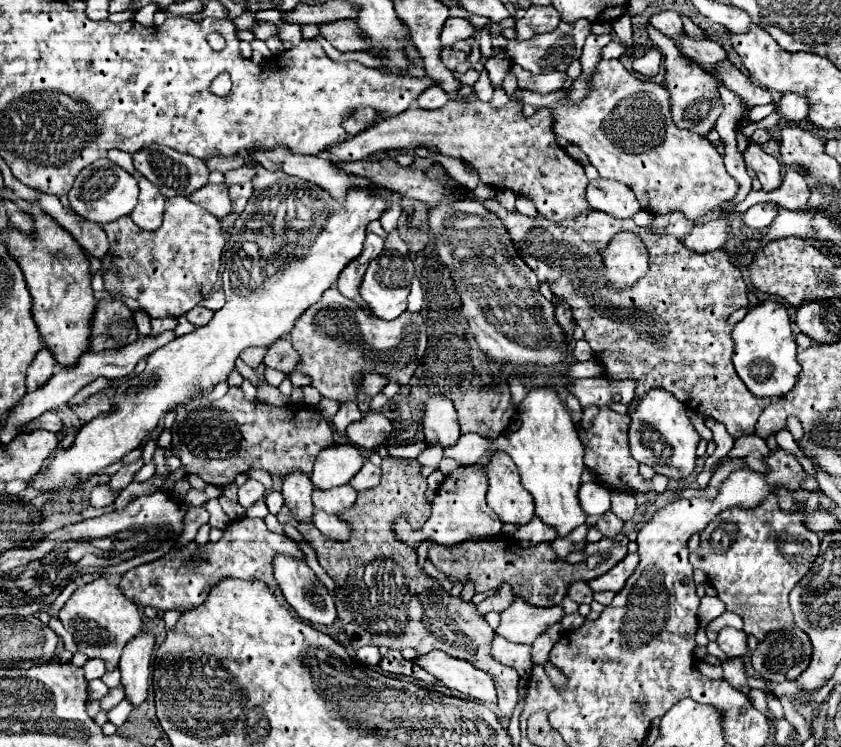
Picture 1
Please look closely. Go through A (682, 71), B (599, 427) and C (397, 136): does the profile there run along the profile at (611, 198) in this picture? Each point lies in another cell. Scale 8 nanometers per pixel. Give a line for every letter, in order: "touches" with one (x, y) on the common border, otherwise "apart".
A: apart
B: apart
C: touches (586, 198)

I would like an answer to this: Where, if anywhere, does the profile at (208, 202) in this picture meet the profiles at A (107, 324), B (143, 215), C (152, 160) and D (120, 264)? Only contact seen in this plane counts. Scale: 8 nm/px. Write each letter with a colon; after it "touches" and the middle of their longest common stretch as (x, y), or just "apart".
A: apart
B: apart
C: touches (198, 188)
D: touches (203, 208)

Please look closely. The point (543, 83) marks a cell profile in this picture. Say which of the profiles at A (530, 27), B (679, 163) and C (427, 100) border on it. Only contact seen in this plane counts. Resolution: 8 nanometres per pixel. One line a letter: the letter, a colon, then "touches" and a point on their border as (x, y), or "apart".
A: apart
B: touches (538, 92)
C: apart

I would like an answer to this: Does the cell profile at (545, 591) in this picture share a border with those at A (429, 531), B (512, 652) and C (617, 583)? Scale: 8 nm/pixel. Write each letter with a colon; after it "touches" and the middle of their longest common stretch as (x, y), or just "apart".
A: touches (492, 536)
B: apart
C: touches (609, 569)

